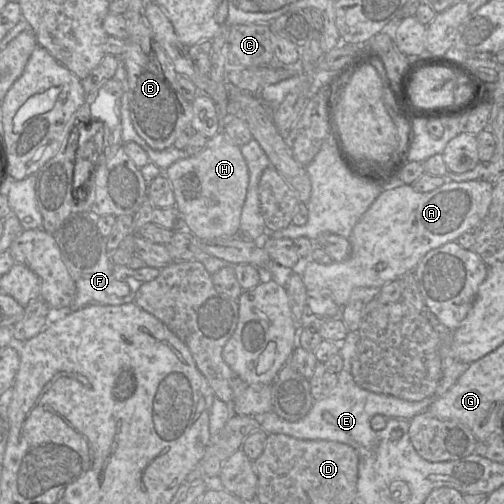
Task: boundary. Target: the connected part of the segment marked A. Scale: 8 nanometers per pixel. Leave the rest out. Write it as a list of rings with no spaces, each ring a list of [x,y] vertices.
[[[487,180],[445,181],[430,192],[417,192],[409,184],[382,191],[361,216],[348,237],[352,252],[342,261],[320,264],[310,260],[302,275],[307,290],[328,290],[339,306],[345,306],[352,290],[356,287],[382,287],[414,270],[427,252],[456,239],[469,230],[473,230],[486,216],[492,201],[493,182]]]

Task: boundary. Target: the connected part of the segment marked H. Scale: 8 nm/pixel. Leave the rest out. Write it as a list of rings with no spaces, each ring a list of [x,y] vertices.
[[[219,130],[208,138],[205,148],[194,156],[179,159],[166,168],[176,207],[188,231],[200,239],[240,236],[240,217],[248,186],[248,168],[240,146]]]

